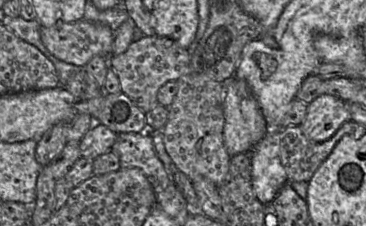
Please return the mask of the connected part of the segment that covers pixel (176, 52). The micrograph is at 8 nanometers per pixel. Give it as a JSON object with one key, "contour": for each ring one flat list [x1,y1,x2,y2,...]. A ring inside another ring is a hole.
{"contour":[[144,36,133,41,127,50,118,56,109,57,109,66,119,78,121,92,126,94,144,113,155,108,158,90,168,81,177,81,183,74,190,71,190,49,179,46,174,40,160,36]]}

